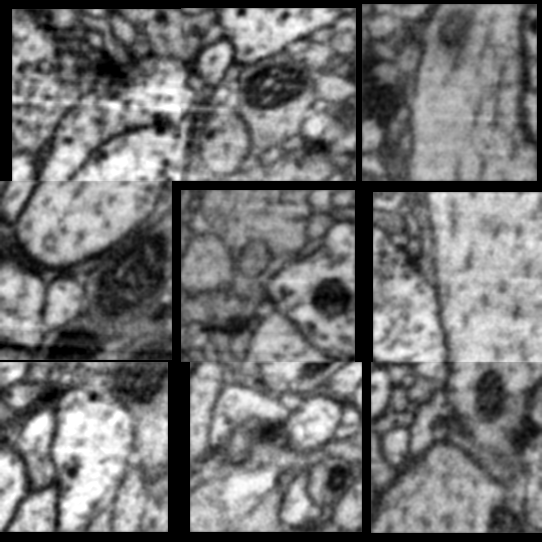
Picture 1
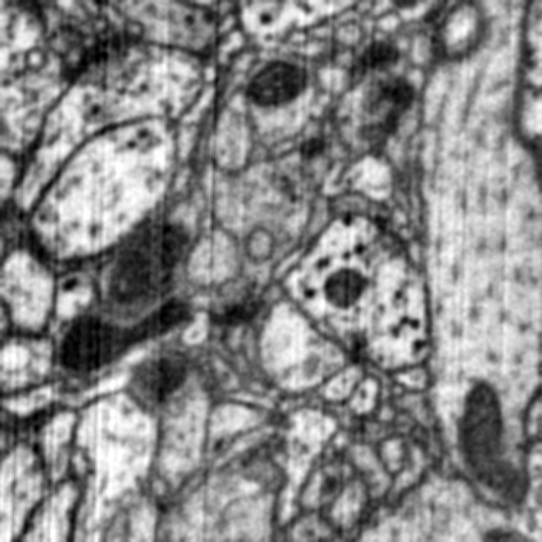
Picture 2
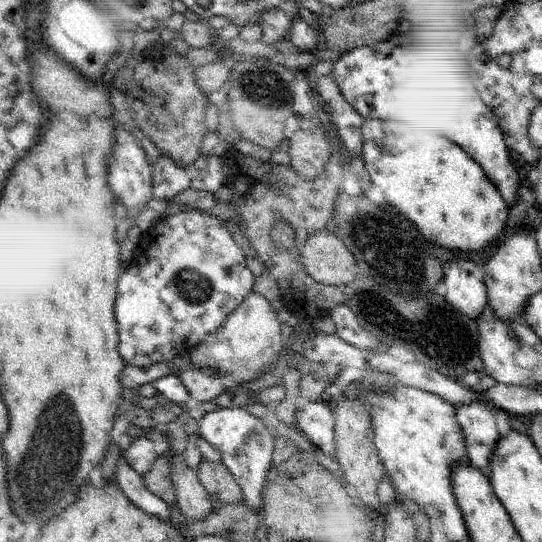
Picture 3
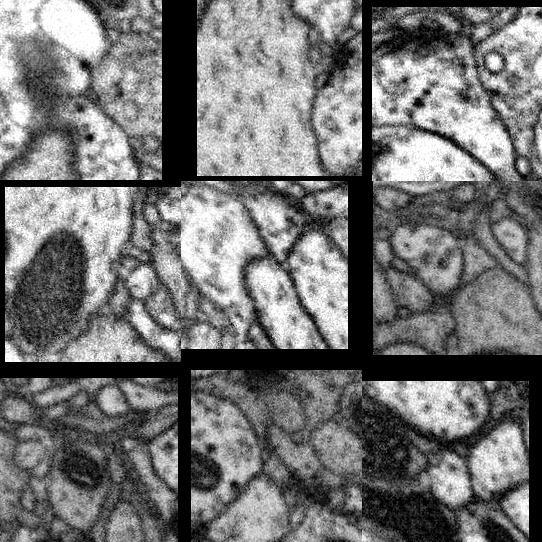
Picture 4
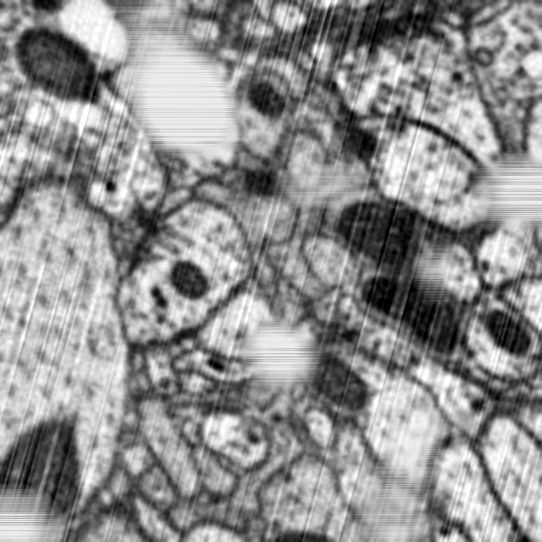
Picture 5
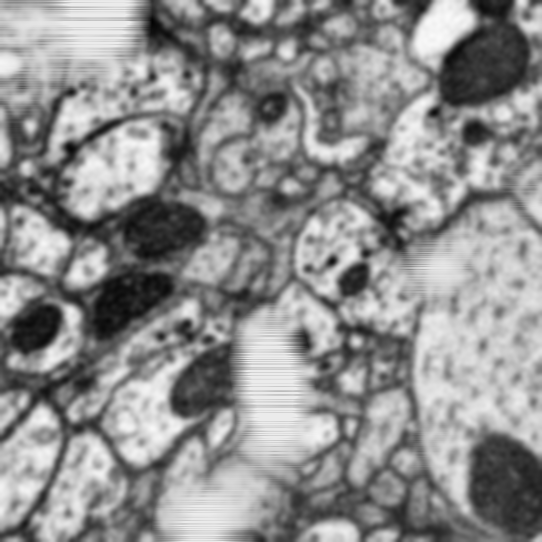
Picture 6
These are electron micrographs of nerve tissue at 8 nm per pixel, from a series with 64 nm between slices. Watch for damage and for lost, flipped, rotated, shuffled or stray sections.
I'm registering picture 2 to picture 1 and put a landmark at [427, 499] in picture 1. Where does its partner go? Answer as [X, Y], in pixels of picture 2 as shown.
[418, 509]

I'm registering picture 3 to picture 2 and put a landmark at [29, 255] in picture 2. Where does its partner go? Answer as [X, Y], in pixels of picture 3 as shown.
[512, 255]

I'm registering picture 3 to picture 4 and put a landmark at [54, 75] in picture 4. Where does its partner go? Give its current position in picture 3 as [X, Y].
[74, 76]

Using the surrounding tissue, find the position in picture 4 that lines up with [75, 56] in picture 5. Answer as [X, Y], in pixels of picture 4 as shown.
[55, 55]

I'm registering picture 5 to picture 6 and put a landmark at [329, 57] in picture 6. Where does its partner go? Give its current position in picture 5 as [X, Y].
[212, 57]

